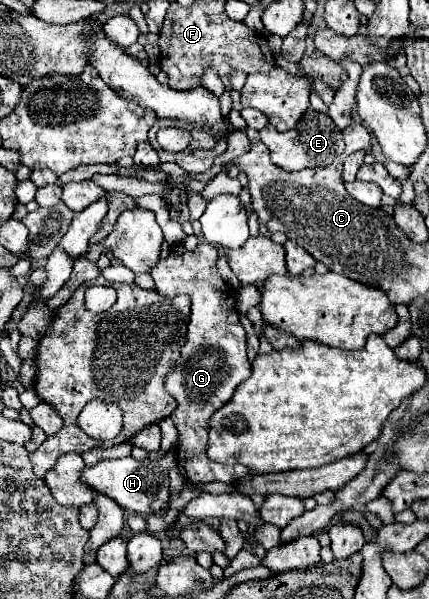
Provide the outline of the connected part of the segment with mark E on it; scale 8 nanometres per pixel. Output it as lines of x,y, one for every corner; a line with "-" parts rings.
307,109
307,113
303,115
303,119
299,121
299,125
293,131
279,133
275,127
261,129
261,141
271,151
271,161
285,171
301,171
307,167
325,167
325,165
333,163
335,157
341,155
343,147
345,147
341,131
335,127
331,117
325,113
317,113
313,109

